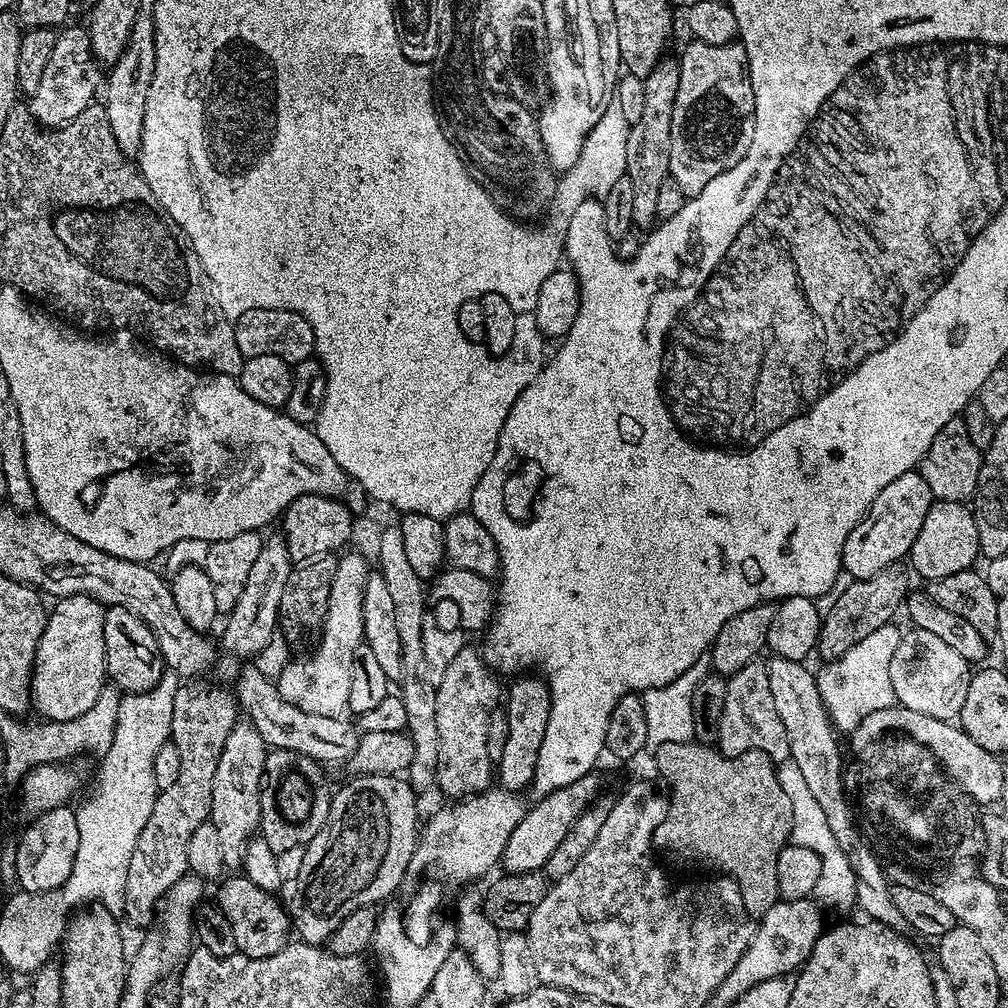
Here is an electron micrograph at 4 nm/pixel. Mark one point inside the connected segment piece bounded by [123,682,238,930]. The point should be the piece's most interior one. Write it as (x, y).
(203, 716)

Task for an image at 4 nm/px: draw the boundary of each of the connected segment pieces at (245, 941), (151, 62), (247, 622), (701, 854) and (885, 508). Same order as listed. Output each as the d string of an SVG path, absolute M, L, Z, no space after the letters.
M244 874L225 875L219 884L220 889L216 892L214 903L234 930L239 955L270 958L270 954L278 954L278 950L282 950L290 943L290 917L287 907L283 903L279 904L273 893L262 890L262 887Z
M141 7L140 13L134 18L132 37L127 46L111 65L106 83L102 88L102 100L106 110L106 118L110 122L110 130L114 130L114 138L118 138L118 146L124 155L132 158L139 153L142 126L148 113L146 100L150 94L150 82L156 65L156 23L152 17L151 7Z
M283 535L268 536L264 541L262 550L258 550L258 559L250 569L246 578L246 586L242 588L242 598L227 613L224 624L224 648L232 656L244 660L247 656L256 656L278 632L280 619L280 603L282 590L286 590L286 578L290 578L294 561L286 550Z
M666 742L655 747L656 768L672 787L668 809L654 830L653 845L678 859L697 860L709 864L720 874L727 874L742 890L742 902L754 918L762 917L770 906L780 900L778 890L778 854L790 842L792 834L792 807L782 782L776 777L777 765L766 753L748 748L736 756L723 756L720 749L710 744L695 742Z
M913 470L894 478L890 486L874 498L868 507L868 513L861 518L858 526L850 530L846 538L846 546L842 546L840 563L843 571L848 572L852 580L870 579L872 575L884 570L896 561L903 561L911 553L914 538L918 538L918 530L922 530L922 522L926 518L926 510L934 502L930 486Z

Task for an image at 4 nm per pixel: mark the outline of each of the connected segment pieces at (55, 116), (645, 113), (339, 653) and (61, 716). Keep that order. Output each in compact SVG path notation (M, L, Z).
M68 27L59 29L54 51L50 54L38 90L34 90L26 104L37 124L45 130L60 128L64 124L74 122L74 118L78 118L82 110L94 103L102 88L102 68L93 57L87 27Z
M661 58L654 66L654 70L650 70L650 74L643 77L646 99L642 109L642 118L638 118L638 122L629 127L628 137L626 138L626 170L624 174L630 178L630 183L634 190L632 222L637 229L644 228L643 230L651 229L657 223L656 211L658 206L656 205L656 200L658 198L658 189L662 186L662 182L666 182L668 171L670 170L670 122L674 118L674 94L678 94L680 62L676 58L668 59Z
M347 552L336 561L334 582L330 582L330 602L326 602L322 631L318 643L311 649L313 652L305 660L296 660L293 664L286 665L280 672L280 680L275 681L276 689L282 694L282 698L286 698L286 702L310 714L345 715L350 698L350 662L354 658L354 650L358 650L364 639L362 594L370 569L358 553Z
M61 596L51 605L48 621L38 642L36 662L32 668L31 703L35 711L44 715L48 722L61 724L78 718L98 702L106 684L106 638L104 637L105 605L89 596Z

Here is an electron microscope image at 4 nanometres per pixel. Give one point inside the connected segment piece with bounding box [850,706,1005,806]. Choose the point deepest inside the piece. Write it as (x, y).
(978, 772)

